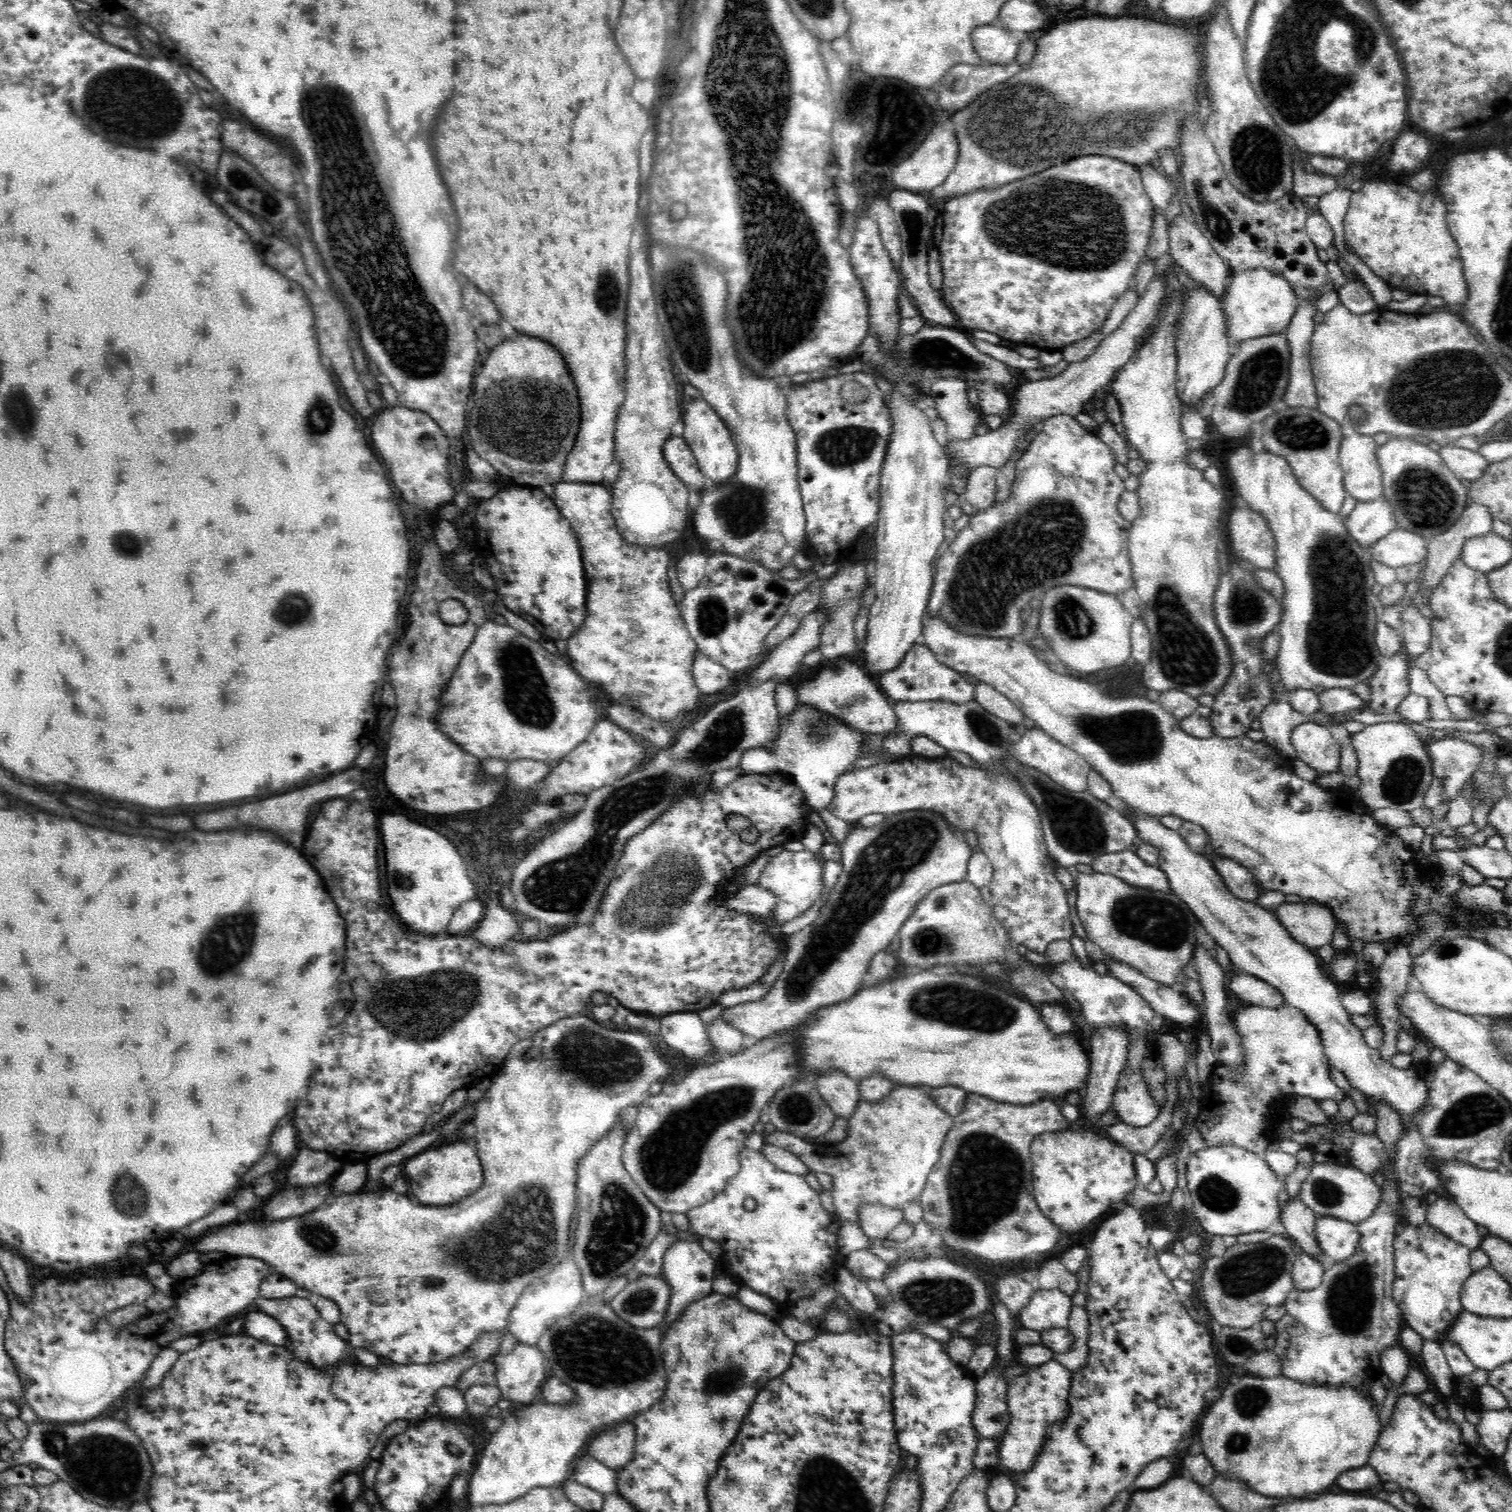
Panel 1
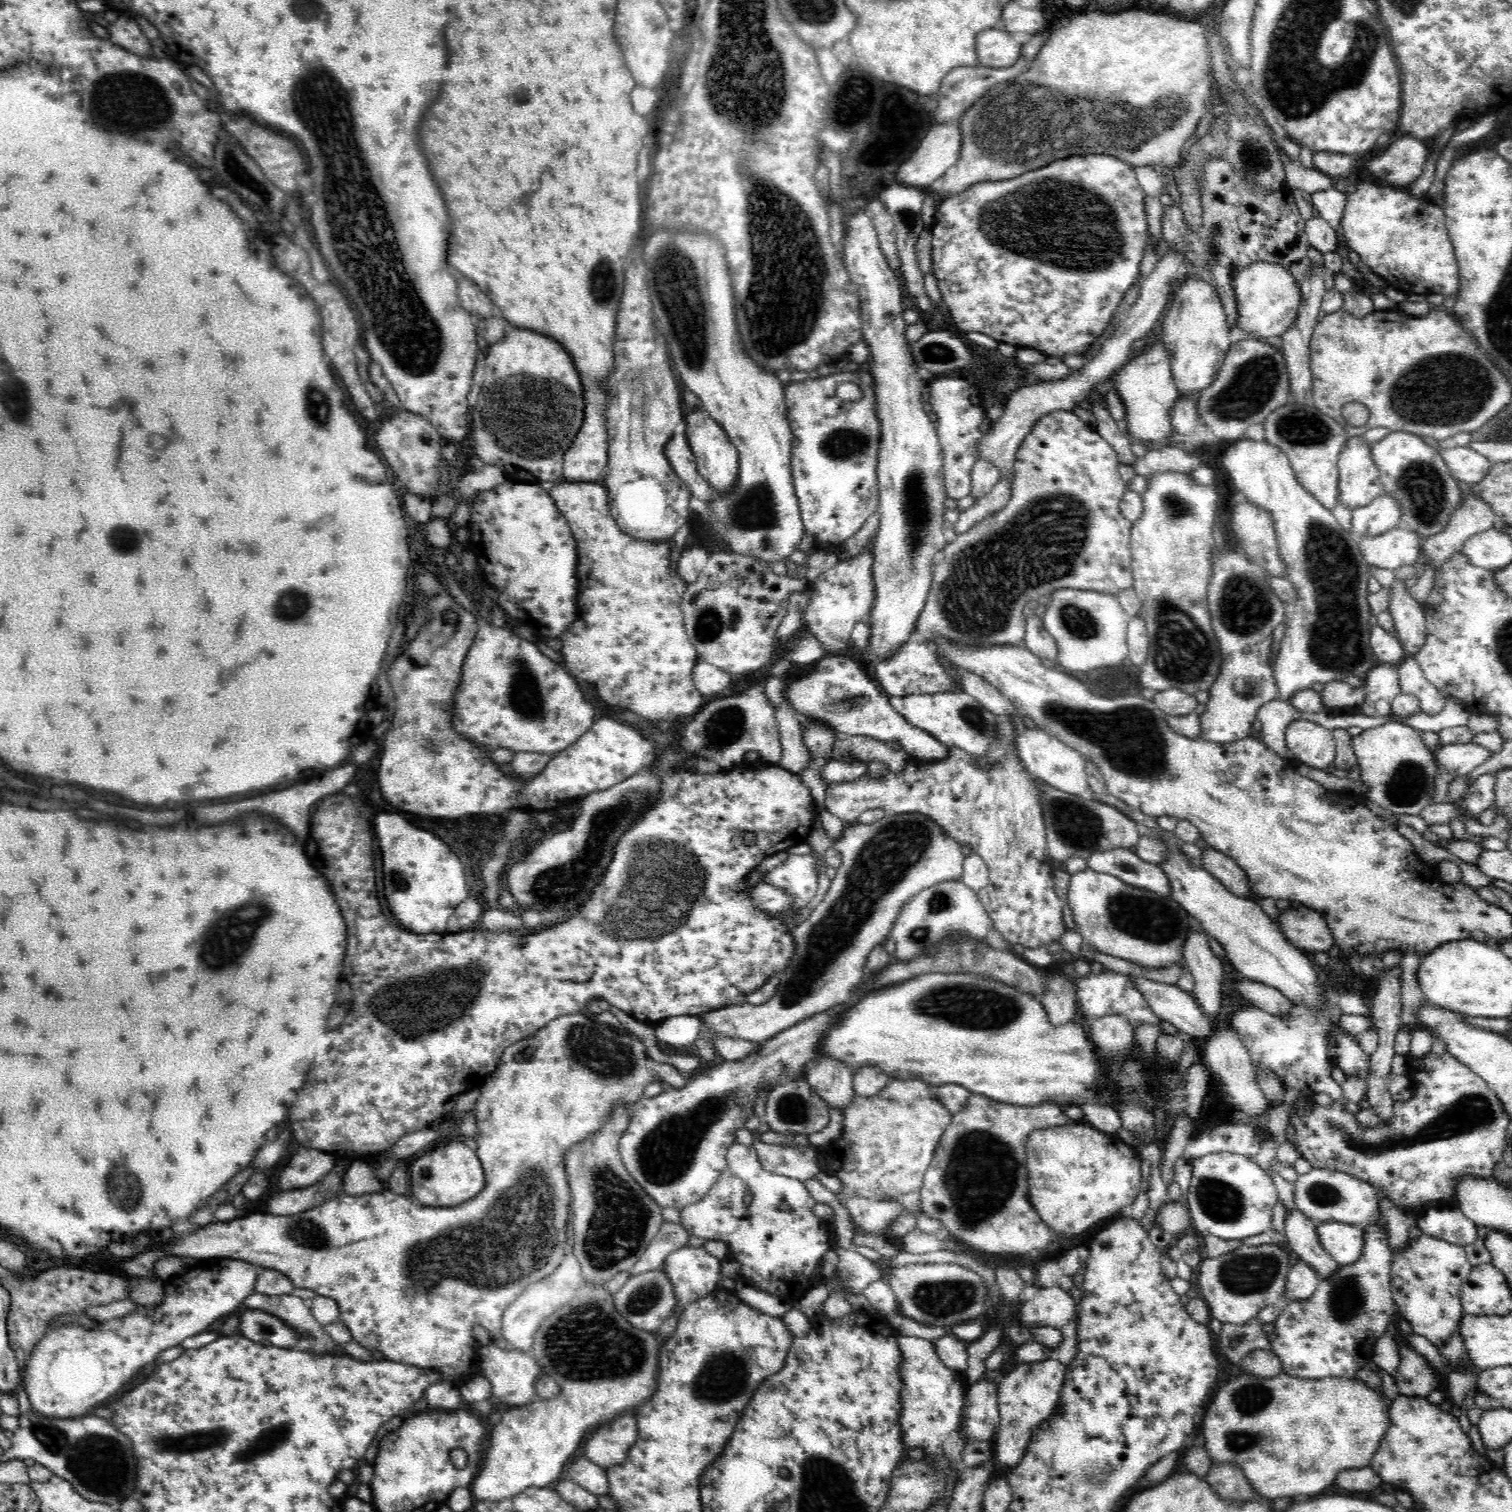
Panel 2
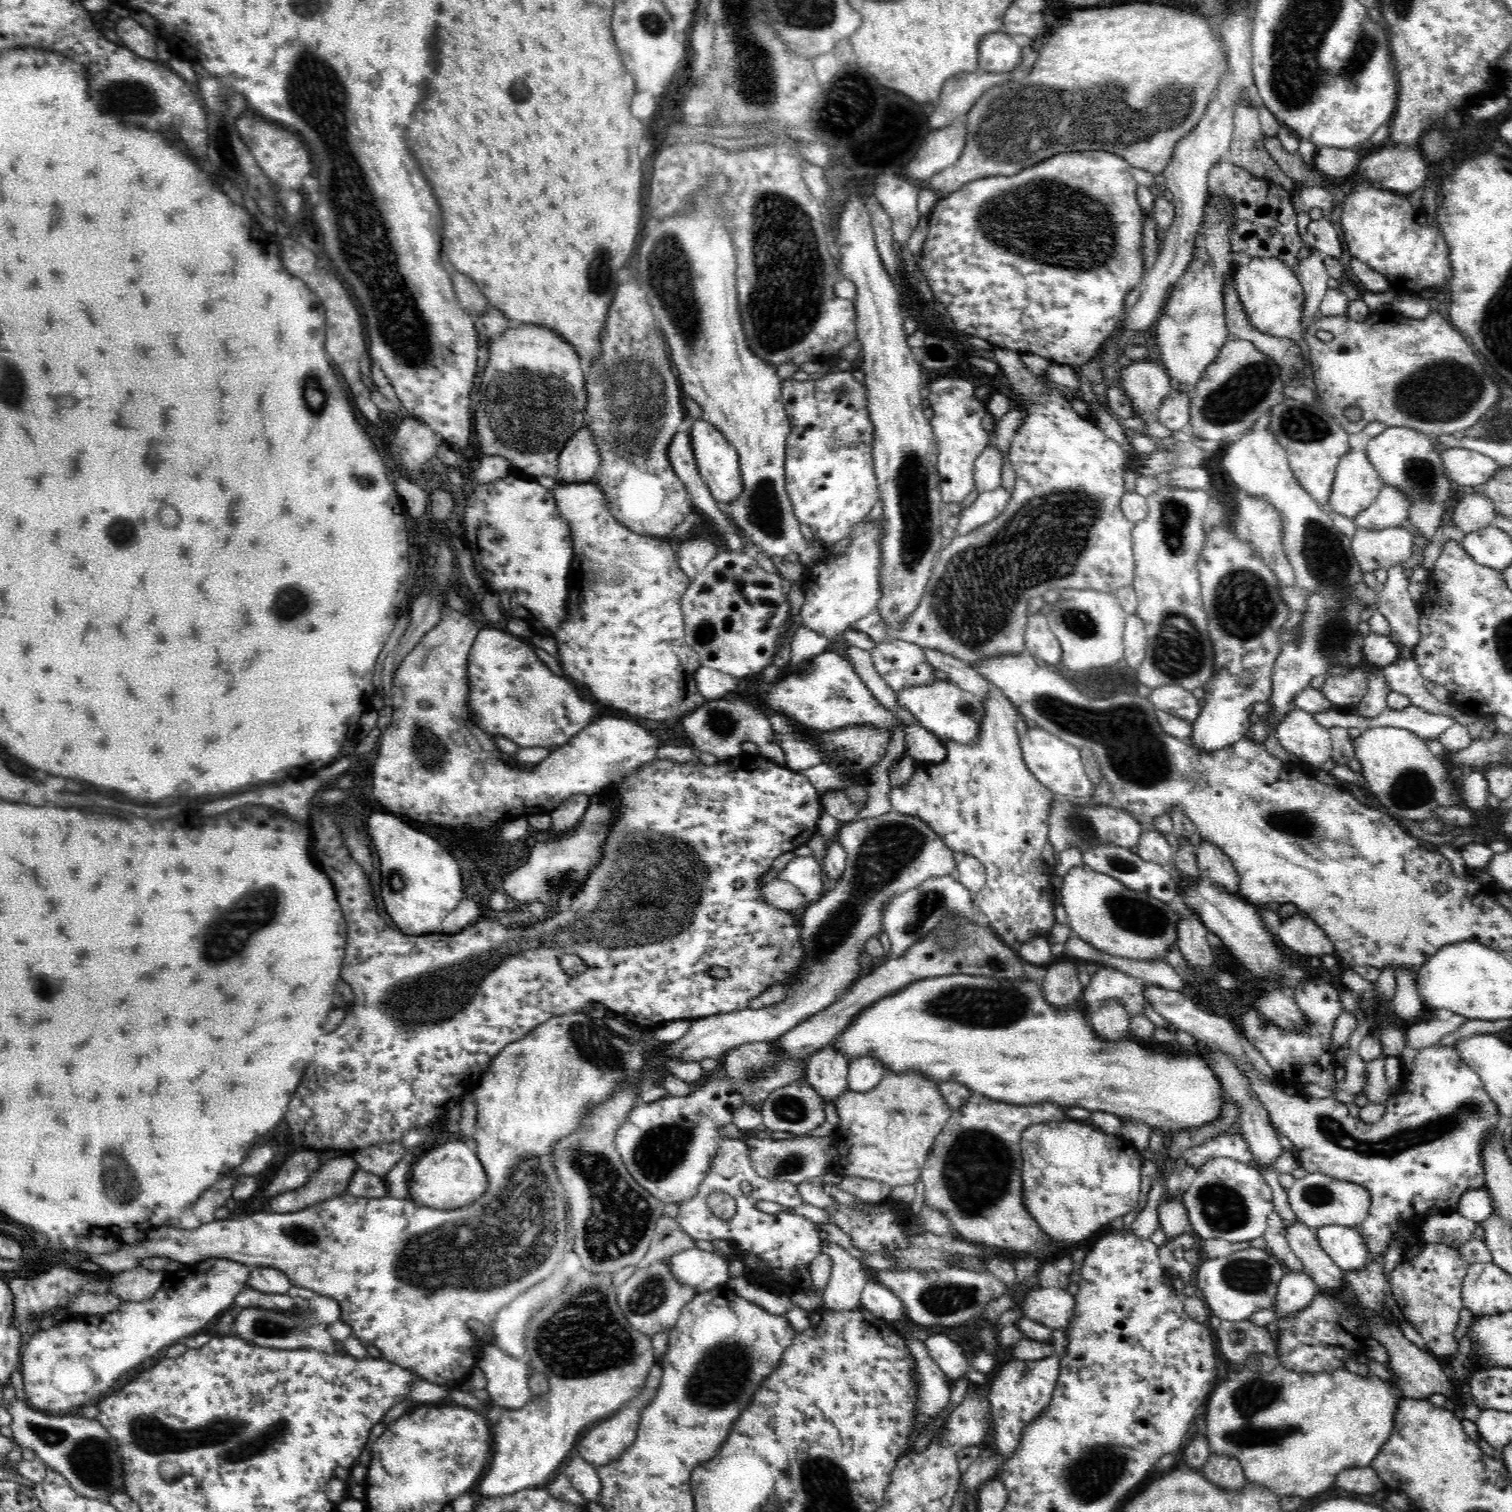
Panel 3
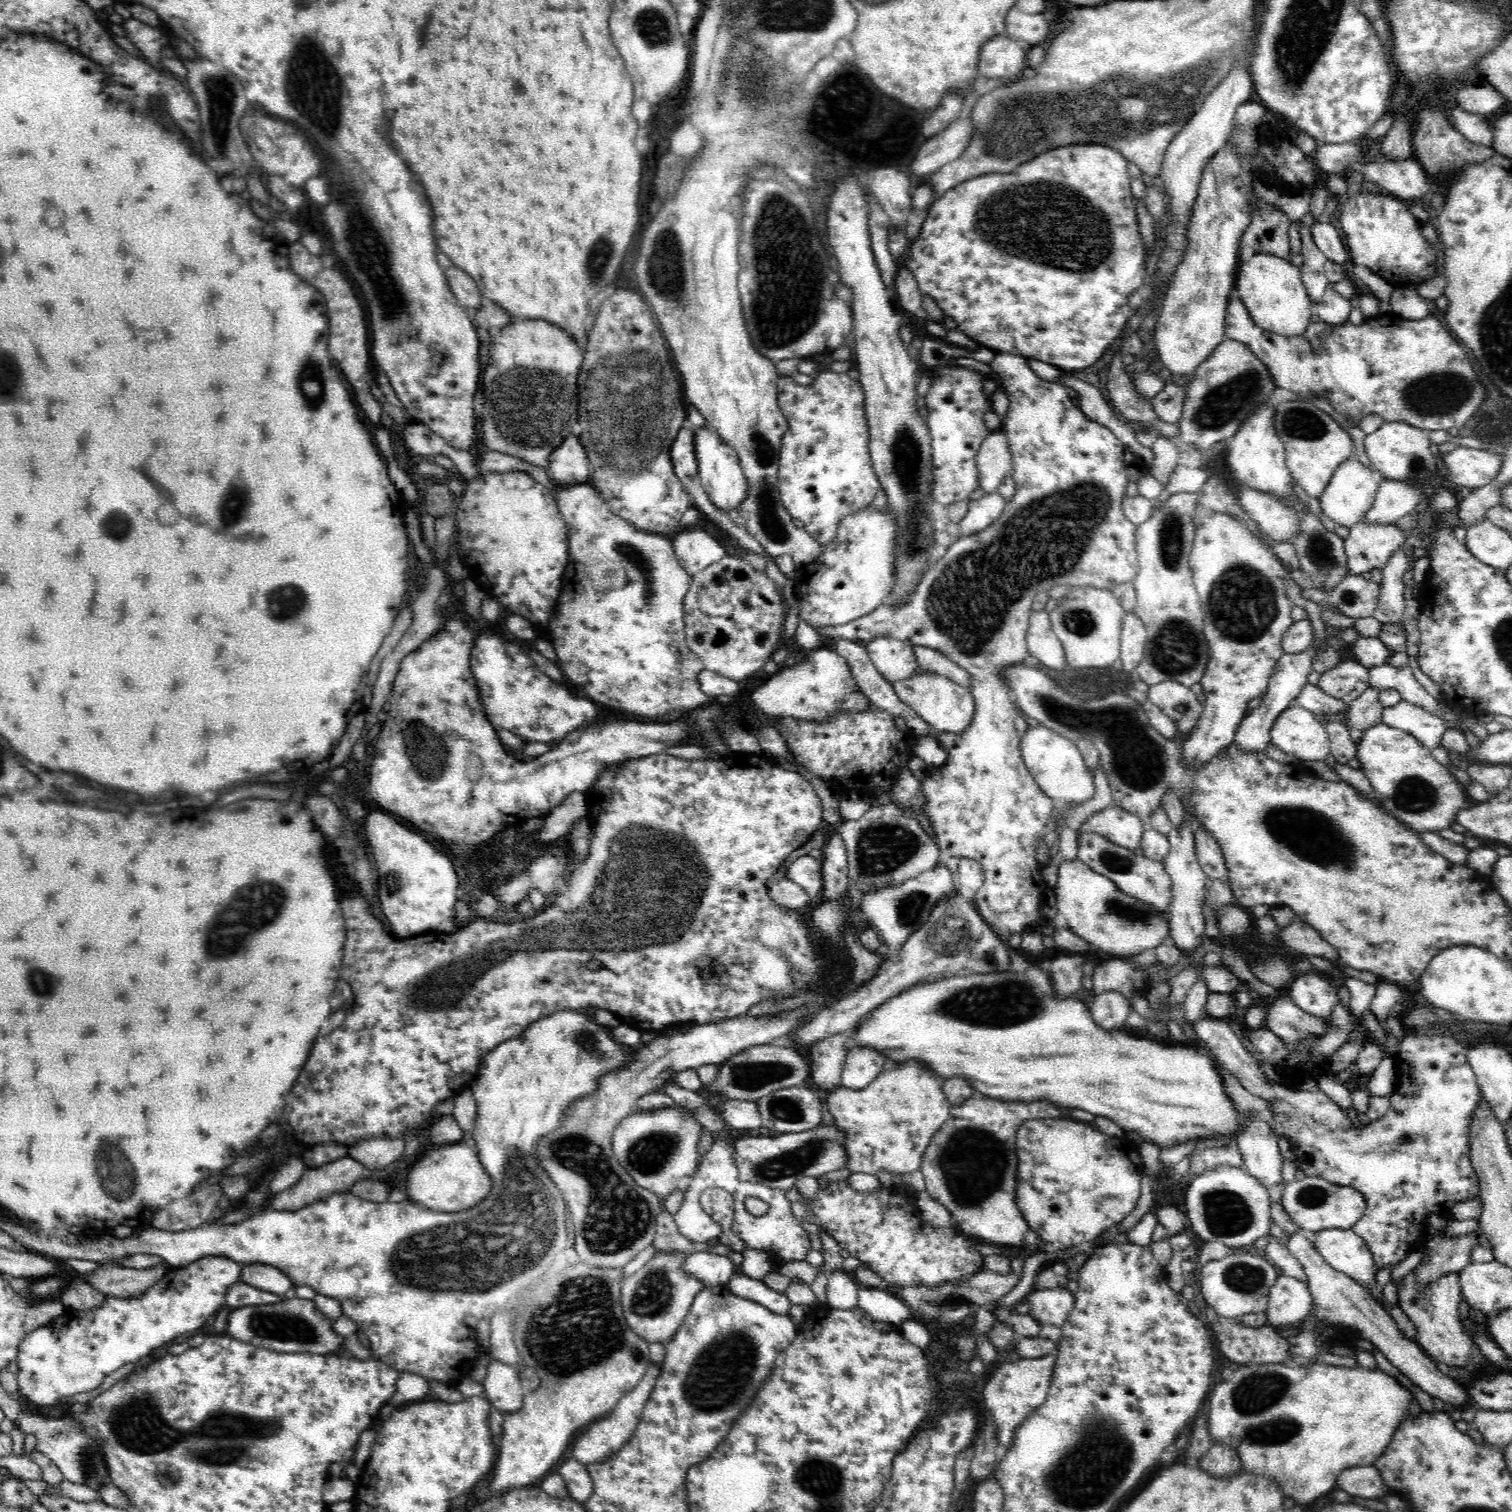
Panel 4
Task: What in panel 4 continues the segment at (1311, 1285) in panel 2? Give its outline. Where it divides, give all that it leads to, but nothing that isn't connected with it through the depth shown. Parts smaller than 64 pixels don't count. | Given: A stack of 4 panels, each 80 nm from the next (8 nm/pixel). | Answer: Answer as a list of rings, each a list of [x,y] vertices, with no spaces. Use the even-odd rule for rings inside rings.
[[[1280,1275],[1268,1294],[1266,1324],[1285,1332],[1298,1324],[1314,1307],[1307,1282],[1292,1276]]]

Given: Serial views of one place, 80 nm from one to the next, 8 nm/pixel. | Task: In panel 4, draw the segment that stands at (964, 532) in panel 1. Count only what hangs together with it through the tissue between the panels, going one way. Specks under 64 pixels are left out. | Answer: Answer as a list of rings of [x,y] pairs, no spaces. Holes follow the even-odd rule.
[[[995,352],[995,357],[990,365],[992,372],[997,372],[1000,375],[1000,386],[1003,386],[1003,390],[1010,399],[1010,410],[1008,410],[1008,414],[1006,414],[1007,418],[1002,423],[1002,430],[1008,437],[1009,449],[1013,456],[1012,478],[1015,480],[1015,495],[1007,502],[1002,516],[998,517],[998,520],[994,520],[990,526],[987,526],[980,532],[968,536],[959,536],[957,539],[954,539],[953,543],[948,547],[946,554],[924,573],[920,584],[914,590],[914,594],[906,602],[881,604],[867,616],[862,616],[840,627],[818,629],[818,632],[823,637],[828,636],[832,639],[842,638],[850,641],[858,640],[864,643],[870,643],[872,639],[878,639],[879,637],[893,637],[894,639],[908,642],[912,646],[932,648],[944,654],[944,656],[950,658],[950,660],[958,664],[958,666],[962,666],[966,672],[970,673],[972,678],[972,689],[970,690],[974,698],[974,703],[976,703],[974,718],[970,720],[970,726],[962,734],[940,732],[936,735],[936,738],[940,741],[940,745],[946,750],[947,760],[942,767],[926,768],[925,779],[920,781],[922,792],[926,799],[923,814],[926,815],[932,826],[940,852],[942,852],[945,859],[951,856],[958,856],[960,858],[968,857],[977,860],[983,866],[985,878],[983,885],[979,888],[974,898],[974,906],[976,906],[976,909],[982,915],[986,924],[990,927],[992,926],[992,930],[996,934],[1000,934],[998,936],[1000,940],[1010,940],[1010,936],[1014,936],[1016,932],[1022,934],[1026,928],[1036,926],[1036,924],[1042,924],[1042,922],[1047,920],[1046,915],[1044,915],[1044,901],[1048,886],[1046,881],[1044,881],[1044,877],[1042,877],[1042,870],[1045,865],[1036,860],[1036,846],[1046,836],[1048,818],[1050,818],[1055,801],[1042,792],[1042,789],[1038,788],[1038,783],[1036,783],[1022,759],[1020,748],[1021,736],[1018,735],[1014,727],[1014,720],[1021,715],[1021,712],[1011,695],[1010,687],[1002,679],[1001,672],[1005,671],[1007,666],[1022,663],[1025,658],[1030,656],[1026,638],[1029,619],[1033,612],[1032,600],[1034,600],[1034,596],[1038,592],[1049,591],[1058,585],[1071,586],[1072,588],[1090,586],[1099,588],[1100,590],[1112,591],[1114,586],[1133,581],[1136,578],[1137,570],[1139,569],[1135,549],[1135,532],[1137,531],[1137,526],[1126,518],[1126,515],[1123,513],[1122,502],[1126,494],[1128,482],[1134,481],[1136,483],[1138,479],[1148,474],[1149,465],[1142,458],[1132,453],[1110,429],[1100,426],[1098,422],[1094,422],[1086,417],[1080,406],[1076,406],[1073,403],[1073,398],[1070,397],[1068,390],[1066,390],[1062,382],[1054,379],[1047,381],[1040,378],[1030,368],[1027,359],[1024,357],[1010,353]]]

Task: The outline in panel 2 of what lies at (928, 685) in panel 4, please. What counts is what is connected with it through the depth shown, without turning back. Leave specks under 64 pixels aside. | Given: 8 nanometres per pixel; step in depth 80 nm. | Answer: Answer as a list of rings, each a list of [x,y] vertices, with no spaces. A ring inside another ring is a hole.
[[[966,692],[890,697],[889,701],[914,728],[924,730],[949,748],[962,748],[974,757],[986,757],[992,746],[998,744],[998,727],[994,726],[1002,718]]]

